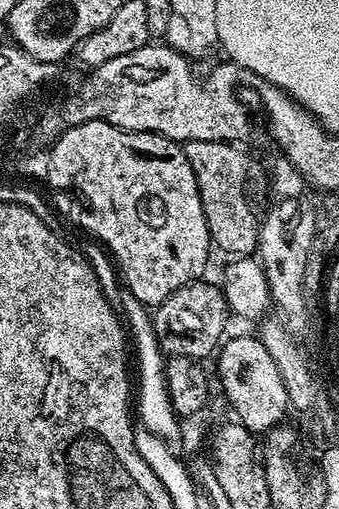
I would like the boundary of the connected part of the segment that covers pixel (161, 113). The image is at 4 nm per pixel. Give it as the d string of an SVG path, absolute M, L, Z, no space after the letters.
M154 45L136 48L128 56L116 56L98 73L86 74L78 91L69 97L65 125L79 126L100 120L122 130L159 134L179 144L192 140L234 144L249 132L250 114L238 99L240 68L235 62L222 60L201 82L190 67L191 59L168 45Z

